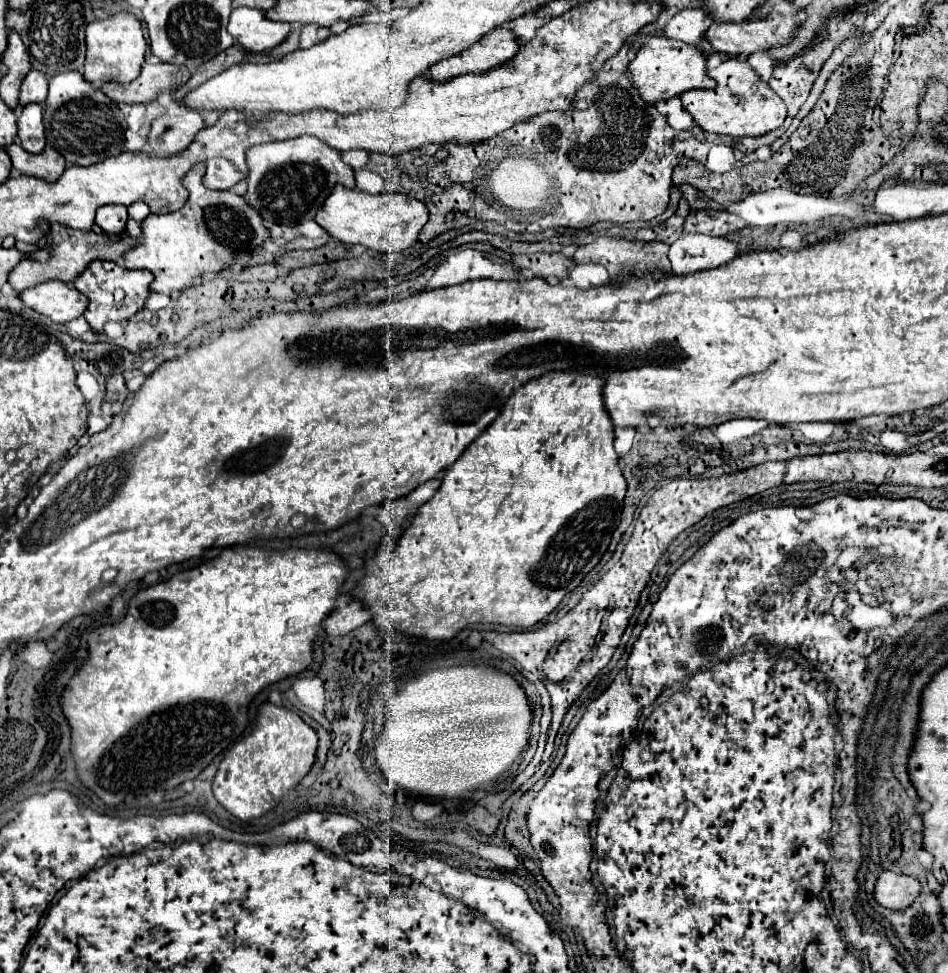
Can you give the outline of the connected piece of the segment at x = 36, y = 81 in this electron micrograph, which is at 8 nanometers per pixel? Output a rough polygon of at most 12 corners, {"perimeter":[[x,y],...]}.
{"perimeter":[[32,69],[20,89],[20,105],[44,103],[48,79]]}

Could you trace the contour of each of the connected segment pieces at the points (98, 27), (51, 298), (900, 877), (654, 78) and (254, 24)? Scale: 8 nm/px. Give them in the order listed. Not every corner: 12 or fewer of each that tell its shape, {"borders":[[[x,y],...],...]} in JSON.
{"borders":[[[132,13],[86,27],[86,81],[130,83],[146,39]],[[46,281],[20,299],[54,323],[80,317],[88,299],[72,283]],[[882,871],[874,897],[888,909],[906,909],[922,883],[904,873]],[[652,35],[630,63],[646,103],[714,89],[706,55]],[[236,7],[228,31],[254,53],[280,45],[290,23]]]}

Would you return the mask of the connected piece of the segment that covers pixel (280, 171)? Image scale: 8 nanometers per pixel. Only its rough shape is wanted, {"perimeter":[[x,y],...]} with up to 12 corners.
{"perimeter":[[318,137],[252,147],[248,203],[266,225],[314,219],[356,187]]}

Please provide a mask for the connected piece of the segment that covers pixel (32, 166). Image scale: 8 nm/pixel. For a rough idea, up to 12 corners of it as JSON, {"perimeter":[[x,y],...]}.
{"perimeter":[[18,143],[6,145],[22,175],[54,181],[64,171],[64,157],[46,147],[32,155]]}

